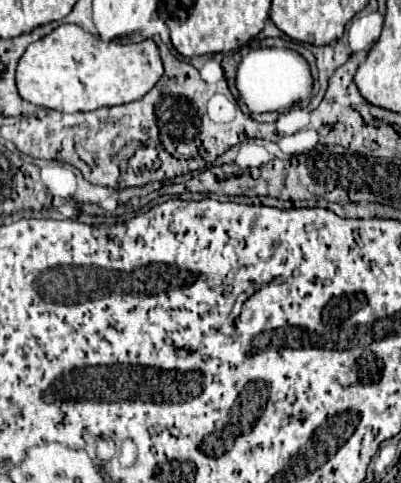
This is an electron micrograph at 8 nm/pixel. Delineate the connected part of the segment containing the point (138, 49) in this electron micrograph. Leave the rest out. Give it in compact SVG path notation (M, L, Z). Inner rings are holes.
M62 24L52 30L48 36L40 38L38 42L30 44L24 56L18 62L16 70L16 86L24 100L52 108L58 112L90 112L104 106L118 106L140 100L160 78L162 78L162 60L158 54L158 46L154 40L118 44L118 42L104 42L90 32L84 32L76 24Z

